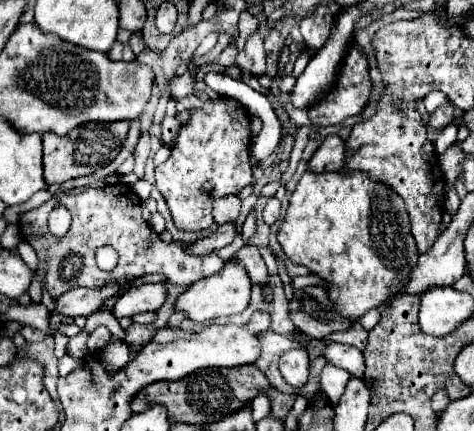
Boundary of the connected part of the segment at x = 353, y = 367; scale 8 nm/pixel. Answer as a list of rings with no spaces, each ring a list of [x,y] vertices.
[[[332,343],[326,351],[324,357],[334,363],[340,369],[346,369],[352,377],[362,377],[364,375],[364,359],[362,353],[352,347],[352,345],[344,345],[344,343]]]

